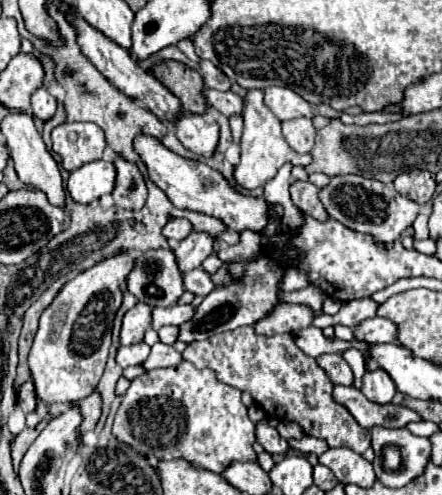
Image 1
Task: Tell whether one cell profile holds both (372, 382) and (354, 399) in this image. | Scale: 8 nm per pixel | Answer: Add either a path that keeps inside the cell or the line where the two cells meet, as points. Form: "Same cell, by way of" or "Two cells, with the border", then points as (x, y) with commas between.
Two cells, with the border (361, 390), (361, 393), (374, 404), (389, 405), (392, 402)

